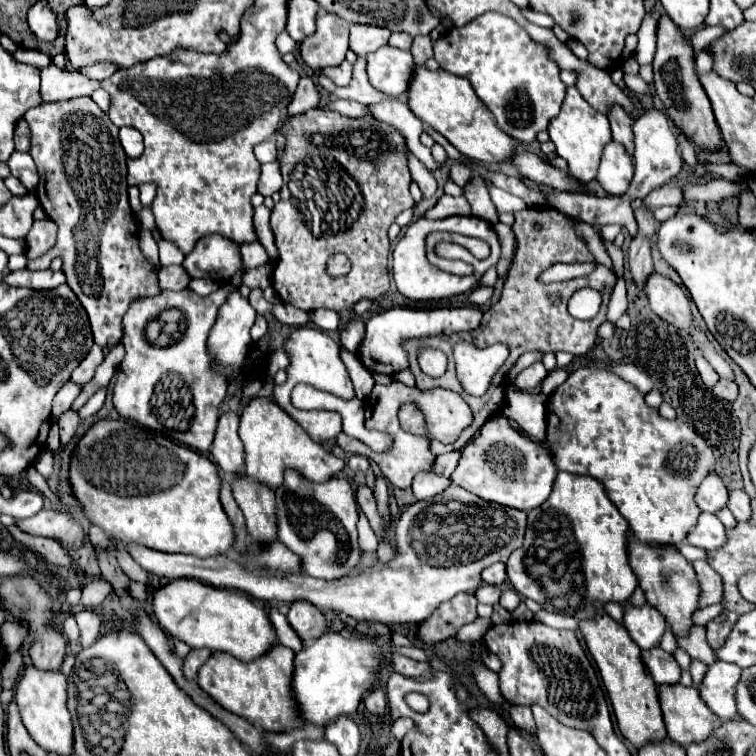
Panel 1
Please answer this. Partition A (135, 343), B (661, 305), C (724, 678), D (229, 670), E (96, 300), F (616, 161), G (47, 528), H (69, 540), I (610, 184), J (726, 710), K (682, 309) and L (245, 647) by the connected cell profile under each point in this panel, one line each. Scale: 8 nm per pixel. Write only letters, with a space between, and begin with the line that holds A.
A
B K
C J
D
E
F I
G H
L

